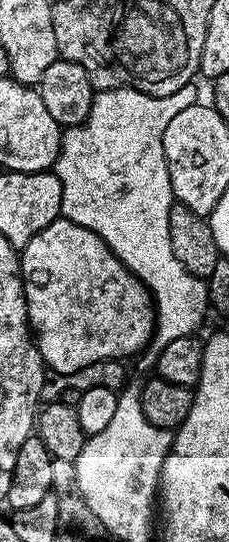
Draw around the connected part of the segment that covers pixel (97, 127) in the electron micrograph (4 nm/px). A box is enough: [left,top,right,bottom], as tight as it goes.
[52,86,208,348]

